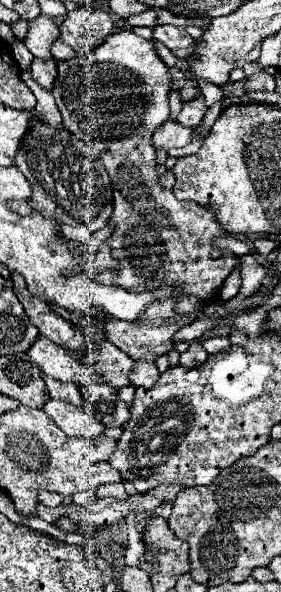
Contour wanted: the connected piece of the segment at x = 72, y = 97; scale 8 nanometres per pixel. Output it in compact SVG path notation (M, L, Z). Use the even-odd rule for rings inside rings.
M130 30L110 34L90 54L58 62L58 76L54 80L52 94L58 110L62 112L64 126L70 130L70 134L86 142L98 154L106 172L110 174L114 188L114 214L110 218L110 222L114 224L114 234L110 238L110 244L116 252L116 258L120 260L116 284L124 288L160 288L160 284L184 284L184 288L188 288L188 292L194 292L196 296L212 296L212 292L216 292L222 286L224 278L232 272L236 256L226 250L220 258L212 258L210 240L226 234L216 224L212 212L198 206L196 202L176 200L172 190L166 190L158 184L156 150L150 144L150 136L168 120L170 76L152 42L136 36Z

